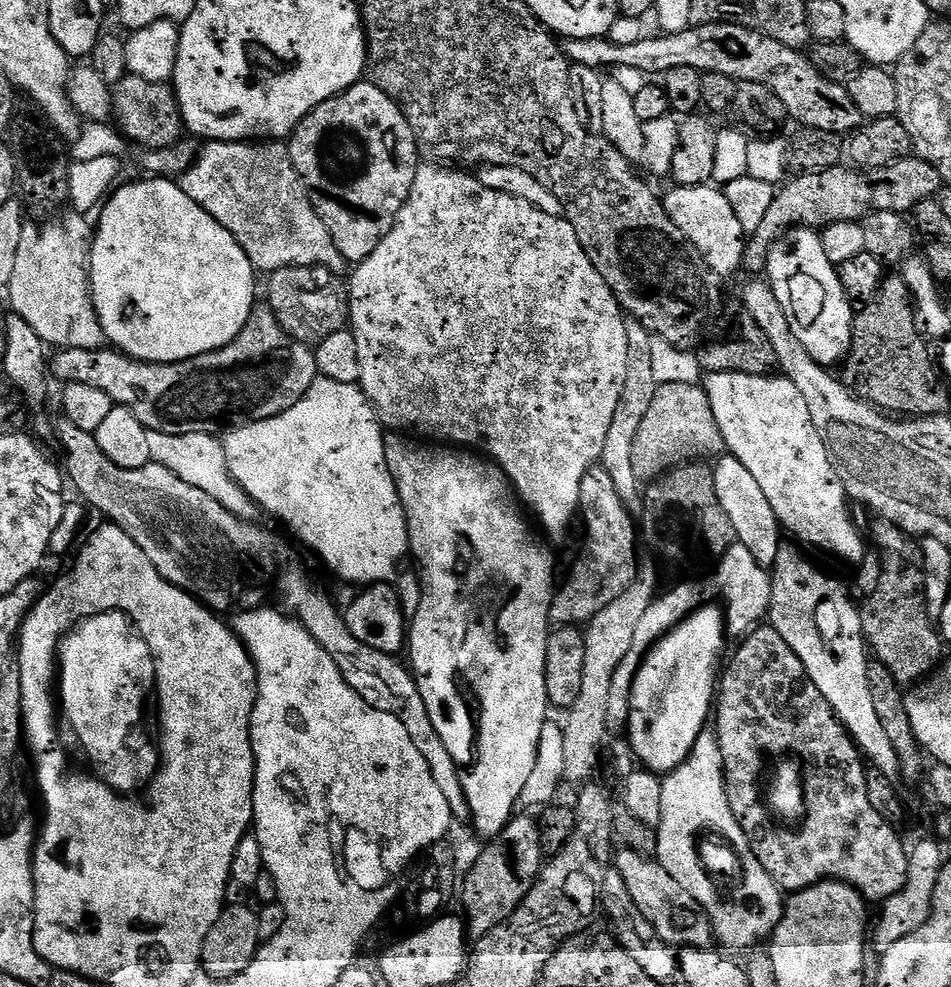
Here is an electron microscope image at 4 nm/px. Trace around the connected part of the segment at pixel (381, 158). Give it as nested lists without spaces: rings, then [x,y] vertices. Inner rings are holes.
[[[361,82],[306,114],[306,118],[302,118],[302,122],[292,131],[287,146],[294,170],[298,170],[304,187],[317,197],[324,196],[318,204],[323,209],[326,230],[330,230],[330,238],[334,238],[334,246],[338,246],[338,254],[342,254],[344,261],[352,266],[370,258],[370,254],[378,250],[378,242],[390,234],[414,186],[416,169],[422,164],[410,122],[406,122],[402,110],[378,85]]]

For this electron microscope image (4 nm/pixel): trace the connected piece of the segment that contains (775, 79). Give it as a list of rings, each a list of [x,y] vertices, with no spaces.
[[[740,22],[698,24],[681,32],[656,34],[653,40],[643,38],[630,46],[615,45],[602,36],[565,39],[562,49],[572,64],[597,70],[629,68],[645,74],[663,74],[678,66],[690,66],[702,74],[724,74],[737,82],[758,82],[782,98],[782,106],[786,106],[789,117],[796,119],[800,128],[847,134],[865,123],[866,117],[854,106],[847,87],[822,78],[803,51],[782,46],[782,42],[774,42],[774,38],[763,32],[744,26]]]

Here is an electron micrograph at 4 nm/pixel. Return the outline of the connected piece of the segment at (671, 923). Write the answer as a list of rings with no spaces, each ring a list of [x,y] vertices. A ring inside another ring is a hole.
[[[620,850],[614,856],[614,870],[622,874],[622,882],[626,882],[626,890],[630,890],[634,906],[642,910],[642,918],[654,926],[662,943],[676,950],[708,950],[713,947],[709,917],[698,906],[698,902],[694,902],[694,898],[690,898],[690,894],[686,894],[686,890],[682,890],[682,886],[678,886],[678,882],[674,882],[666,870],[662,870],[655,858]]]

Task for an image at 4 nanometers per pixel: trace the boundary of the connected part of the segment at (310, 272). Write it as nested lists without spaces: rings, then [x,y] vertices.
[[[280,268],[271,273],[268,280],[266,307],[274,314],[282,330],[299,344],[315,346],[330,334],[345,331],[348,319],[348,298],[343,283],[339,284],[333,273],[325,268]]]

